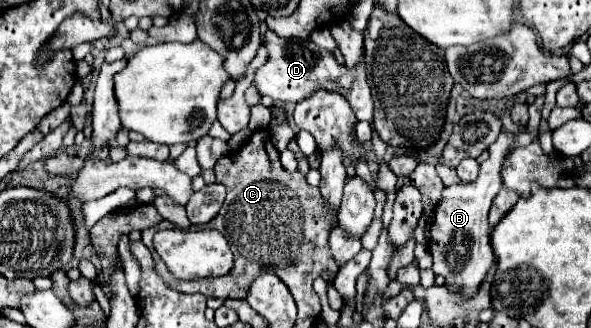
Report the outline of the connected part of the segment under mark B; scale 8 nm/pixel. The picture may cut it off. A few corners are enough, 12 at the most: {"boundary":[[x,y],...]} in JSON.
{"boundary":[[502,132],[470,184],[442,192],[430,226],[434,274],[464,296],[494,252],[488,212],[514,144]]}

